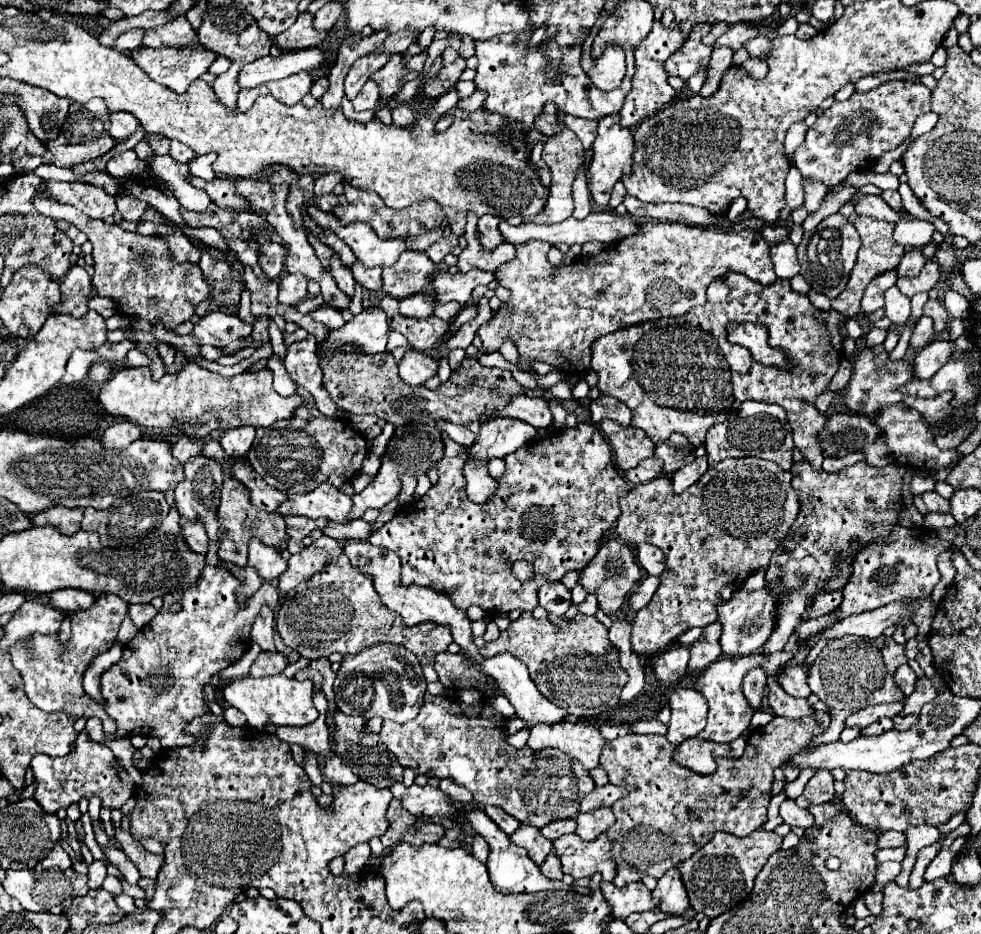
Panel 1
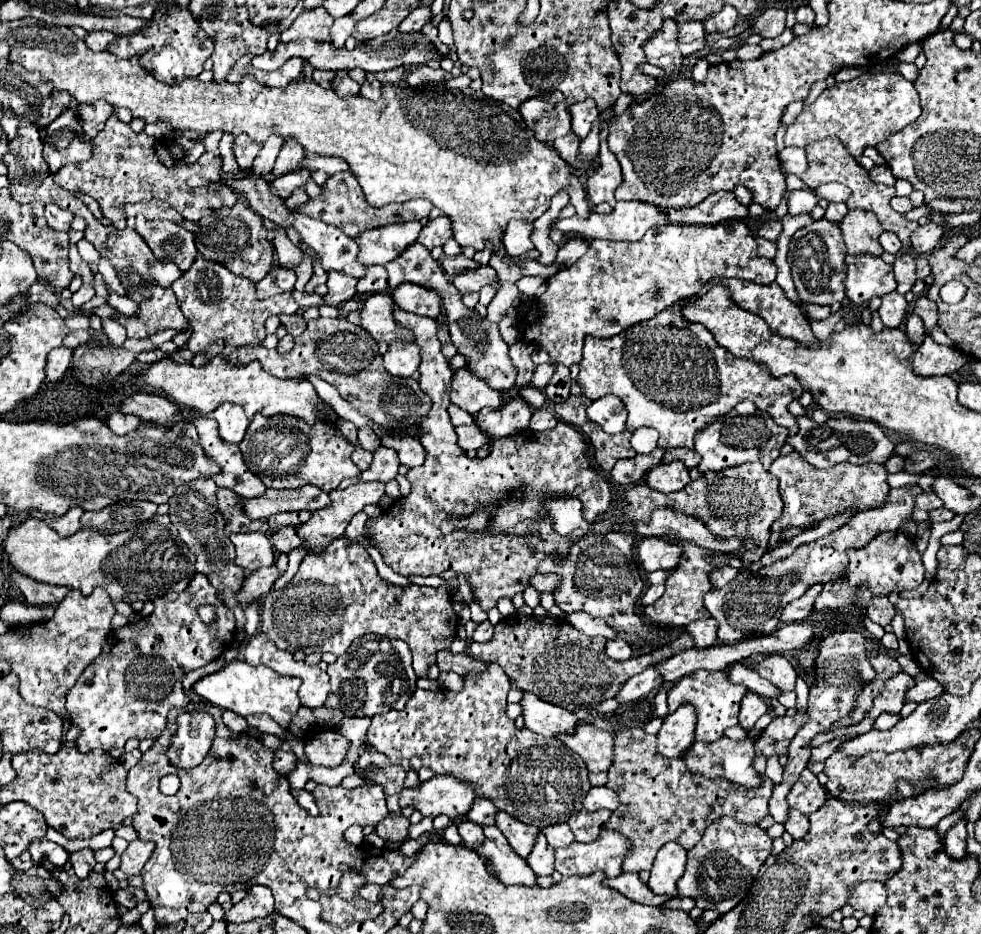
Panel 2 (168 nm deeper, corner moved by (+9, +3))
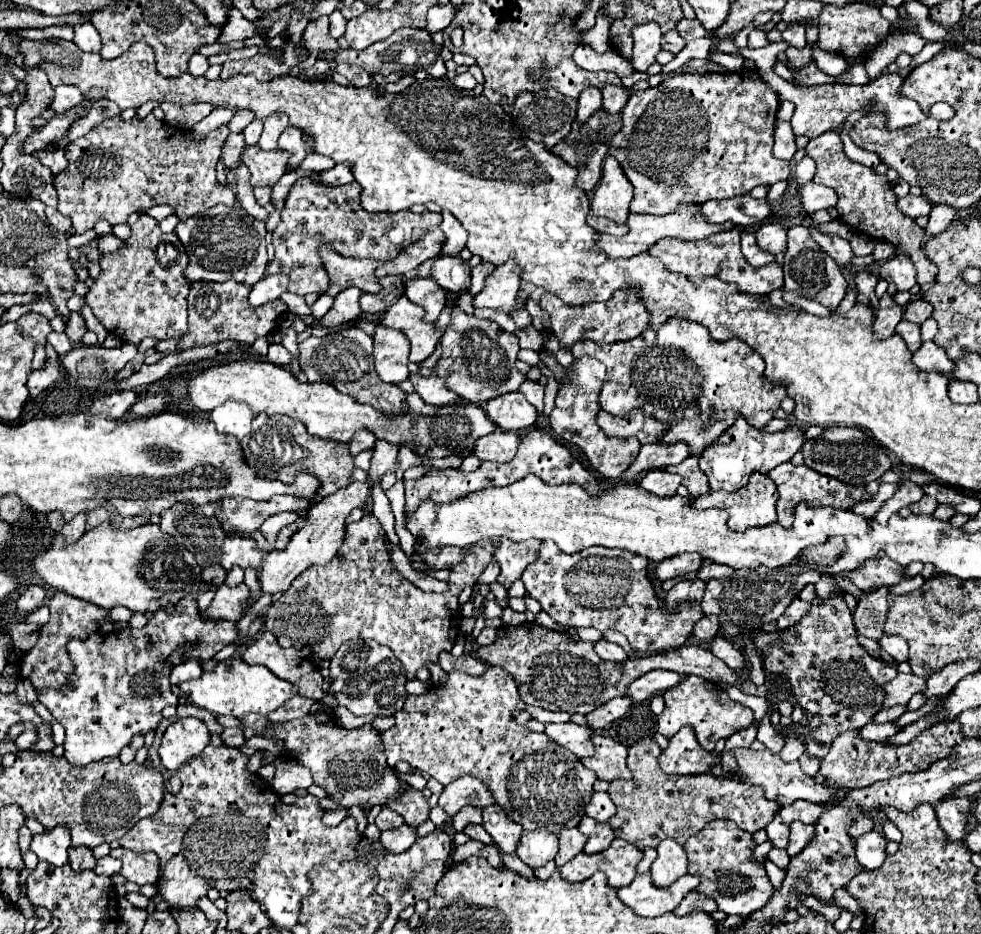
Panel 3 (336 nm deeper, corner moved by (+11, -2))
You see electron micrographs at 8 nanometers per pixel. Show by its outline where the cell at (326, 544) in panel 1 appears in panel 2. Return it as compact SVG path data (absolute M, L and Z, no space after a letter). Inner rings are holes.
M263 567L263 569L255 569L253 573L249 573L245 579L243 579L243 585L237 593L237 603L249 603L253 599L261 599L265 597L273 583L277 581L279 577L279 571L277 567Z

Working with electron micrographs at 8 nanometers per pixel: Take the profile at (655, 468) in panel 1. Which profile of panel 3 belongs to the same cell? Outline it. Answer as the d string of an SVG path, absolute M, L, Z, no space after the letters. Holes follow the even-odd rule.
M681 442L671 444L671 446L667 446L667 444L647 444L647 446L641 446L639 456L629 466L629 470L625 470L625 474L621 478L625 482L633 482L649 470L665 468L669 464L681 464L687 456L689 456L689 450Z

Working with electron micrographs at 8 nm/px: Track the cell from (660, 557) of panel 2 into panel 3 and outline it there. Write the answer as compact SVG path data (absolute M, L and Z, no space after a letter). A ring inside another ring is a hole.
M677 554L677 558L667 558L665 562L657 562L655 576L659 580L669 580L675 576L685 576L689 572L699 570L703 558L699 554Z

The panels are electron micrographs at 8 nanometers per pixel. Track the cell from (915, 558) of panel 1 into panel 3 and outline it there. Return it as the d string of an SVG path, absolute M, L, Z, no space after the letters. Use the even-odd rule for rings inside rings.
M877 558L861 564L861 570L853 570L853 574L835 574L833 580L849 580L861 590L871 588L891 588L903 580L909 580L903 566L897 566L891 558Z

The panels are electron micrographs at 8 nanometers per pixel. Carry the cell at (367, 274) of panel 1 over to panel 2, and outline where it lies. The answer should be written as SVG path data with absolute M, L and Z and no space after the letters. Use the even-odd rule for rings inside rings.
M367 267L367 277L359 279L357 293L381 293L387 289L387 271L385 267Z

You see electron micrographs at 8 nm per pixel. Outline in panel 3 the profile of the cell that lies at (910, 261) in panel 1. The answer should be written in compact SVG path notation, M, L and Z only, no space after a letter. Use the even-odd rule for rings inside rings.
M933 206L931 214L929 214L929 222L923 228L925 230L925 238L933 238L937 234L941 234L955 218L955 208L951 206Z

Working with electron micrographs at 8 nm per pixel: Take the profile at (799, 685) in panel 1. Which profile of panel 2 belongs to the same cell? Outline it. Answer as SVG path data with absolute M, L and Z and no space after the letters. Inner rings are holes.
M767 655L759 663L753 665L753 669L767 681L771 681L781 691L795 691L795 679L797 671L783 655Z

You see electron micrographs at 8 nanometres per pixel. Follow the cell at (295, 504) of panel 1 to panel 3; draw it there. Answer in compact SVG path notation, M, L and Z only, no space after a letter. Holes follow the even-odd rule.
M287 494L271 498L269 502L253 502L251 498L223 498L217 518L225 532L253 532L265 518L285 510L309 510L309 502L303 498L289 498Z

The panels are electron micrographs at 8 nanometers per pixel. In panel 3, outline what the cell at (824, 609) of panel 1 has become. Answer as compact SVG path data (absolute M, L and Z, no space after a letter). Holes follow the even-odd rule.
M809 584L801 590L801 594L791 602L791 606L785 610L785 614L781 618L777 618L777 622L771 622L771 624L765 624L763 630L765 632L777 632L777 630L785 630L787 626L795 626L807 612L809 612L809 606L813 602L813 598L817 598L817 592L815 592L815 586Z

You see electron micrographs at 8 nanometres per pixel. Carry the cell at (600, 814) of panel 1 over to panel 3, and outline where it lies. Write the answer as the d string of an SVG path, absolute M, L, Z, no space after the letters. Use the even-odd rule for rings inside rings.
M583 816L577 828L581 830L581 834L587 836L587 844L583 850L585 854L597 854L597 852L605 850L611 844L611 840L615 838L609 822L597 822L589 816Z

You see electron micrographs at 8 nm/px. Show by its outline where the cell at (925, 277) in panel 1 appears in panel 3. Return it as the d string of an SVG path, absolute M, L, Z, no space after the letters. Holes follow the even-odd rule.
M897 254L893 260L887 260L879 272L881 280L887 280L897 286L899 292L909 292L915 286L915 268L907 254Z

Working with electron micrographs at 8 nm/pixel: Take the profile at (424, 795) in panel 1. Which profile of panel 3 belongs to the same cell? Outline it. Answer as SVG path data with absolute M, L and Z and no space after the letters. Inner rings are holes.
M473 776L457 778L455 782L447 784L439 796L439 806L447 812L447 816L455 816L463 806L485 808L489 804L493 804L491 792Z

